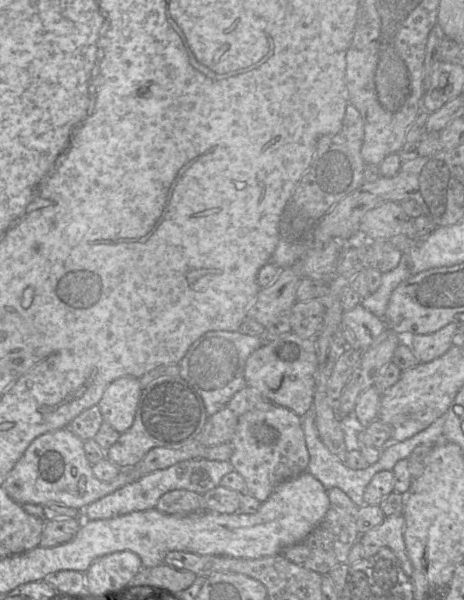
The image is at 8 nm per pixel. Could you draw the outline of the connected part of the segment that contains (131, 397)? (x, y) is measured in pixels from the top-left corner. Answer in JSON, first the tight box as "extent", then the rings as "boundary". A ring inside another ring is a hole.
{"extent":[97,376,142,434],"boundary":[[[133,376],[112,381],[97,404],[103,421],[120,434],[128,430],[134,422],[142,388],[139,379]]]}

